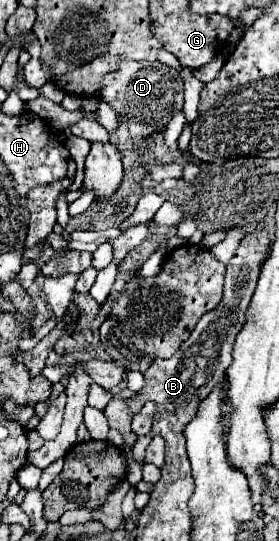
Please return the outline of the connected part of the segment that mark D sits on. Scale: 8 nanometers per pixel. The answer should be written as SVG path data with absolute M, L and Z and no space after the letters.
M119 62L119 70L111 72L103 80L101 98L119 112L119 116L127 116L127 126L135 148L139 150L139 140L167 128L171 116L183 108L183 80L179 70L169 68L161 62Z

